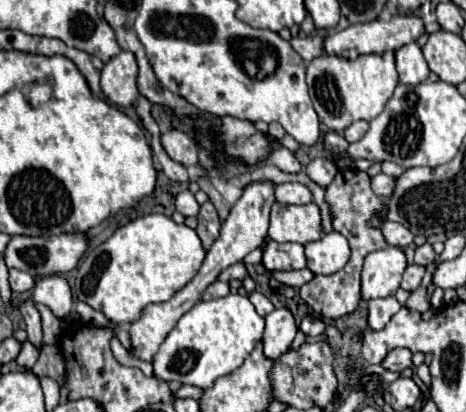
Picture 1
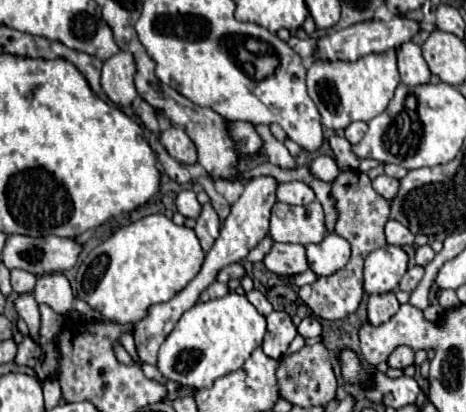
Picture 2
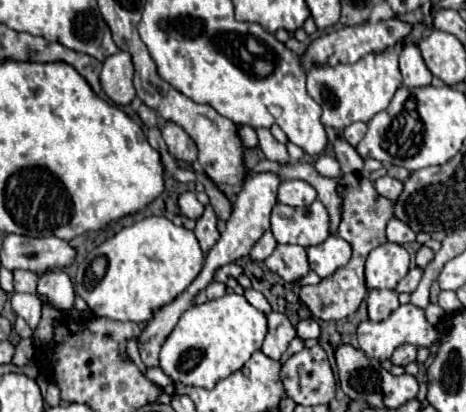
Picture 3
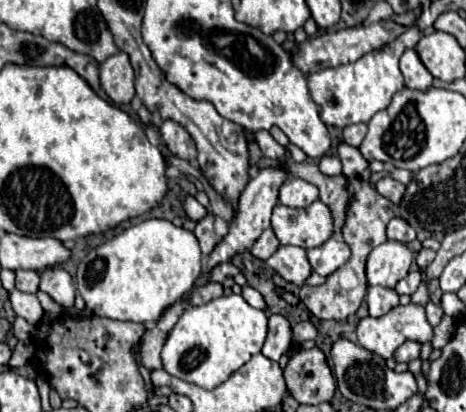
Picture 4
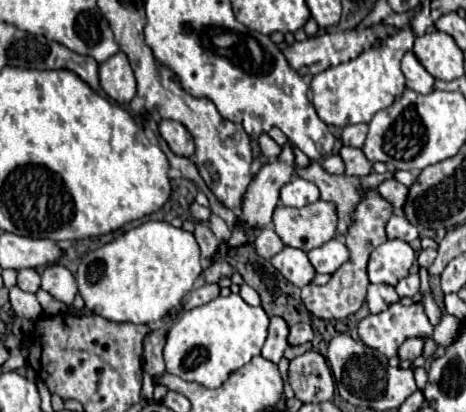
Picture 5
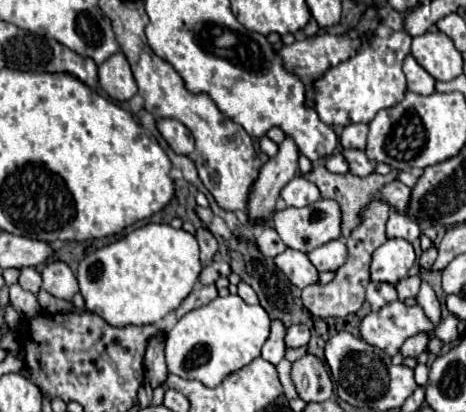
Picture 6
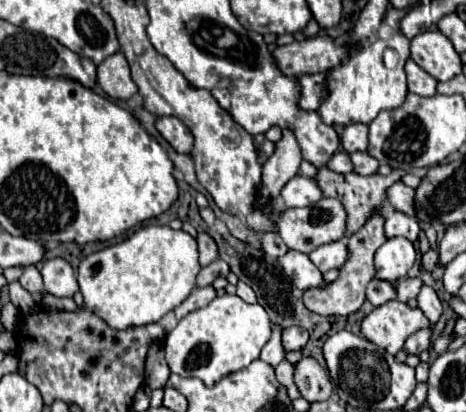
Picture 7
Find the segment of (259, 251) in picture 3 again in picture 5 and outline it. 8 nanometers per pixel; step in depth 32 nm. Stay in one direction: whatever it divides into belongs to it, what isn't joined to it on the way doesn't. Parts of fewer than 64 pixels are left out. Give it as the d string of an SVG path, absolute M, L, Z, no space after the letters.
M268 226L264 228L258 238L254 240L254 250L258 256L264 256L264 258L272 258L276 252L280 252L284 248L282 240L276 236L276 232Z

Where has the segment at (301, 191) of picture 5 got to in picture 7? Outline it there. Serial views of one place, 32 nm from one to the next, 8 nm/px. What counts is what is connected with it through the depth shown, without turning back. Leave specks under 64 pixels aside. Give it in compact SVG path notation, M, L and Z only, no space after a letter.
M296 174L284 188L282 188L282 200L288 208L302 208L318 202L322 198L322 192L318 184L312 178L306 178L302 174Z

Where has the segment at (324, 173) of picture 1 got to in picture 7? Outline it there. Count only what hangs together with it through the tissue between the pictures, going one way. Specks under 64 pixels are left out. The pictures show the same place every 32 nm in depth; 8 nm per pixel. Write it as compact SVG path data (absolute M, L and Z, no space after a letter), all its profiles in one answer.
M338 150L326 166L328 166L330 170L334 170L334 172L340 172L340 174L352 172L352 162L350 162L350 158L348 158L348 154L346 154L344 150Z

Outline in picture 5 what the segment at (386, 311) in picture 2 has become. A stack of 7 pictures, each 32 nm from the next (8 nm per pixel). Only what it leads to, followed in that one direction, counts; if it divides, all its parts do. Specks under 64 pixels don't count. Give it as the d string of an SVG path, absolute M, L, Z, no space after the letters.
M370 284L368 286L366 302L368 302L372 314L384 312L390 304L394 304L398 300L400 300L400 296L396 294L396 290L392 286L386 286L386 284Z

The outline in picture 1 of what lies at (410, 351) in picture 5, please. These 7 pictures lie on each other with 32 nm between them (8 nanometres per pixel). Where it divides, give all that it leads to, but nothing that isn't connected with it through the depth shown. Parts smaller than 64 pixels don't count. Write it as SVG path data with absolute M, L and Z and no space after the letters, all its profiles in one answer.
M396 348L388 352L388 356L382 360L382 368L390 372L402 372L412 366L412 352L406 348Z

